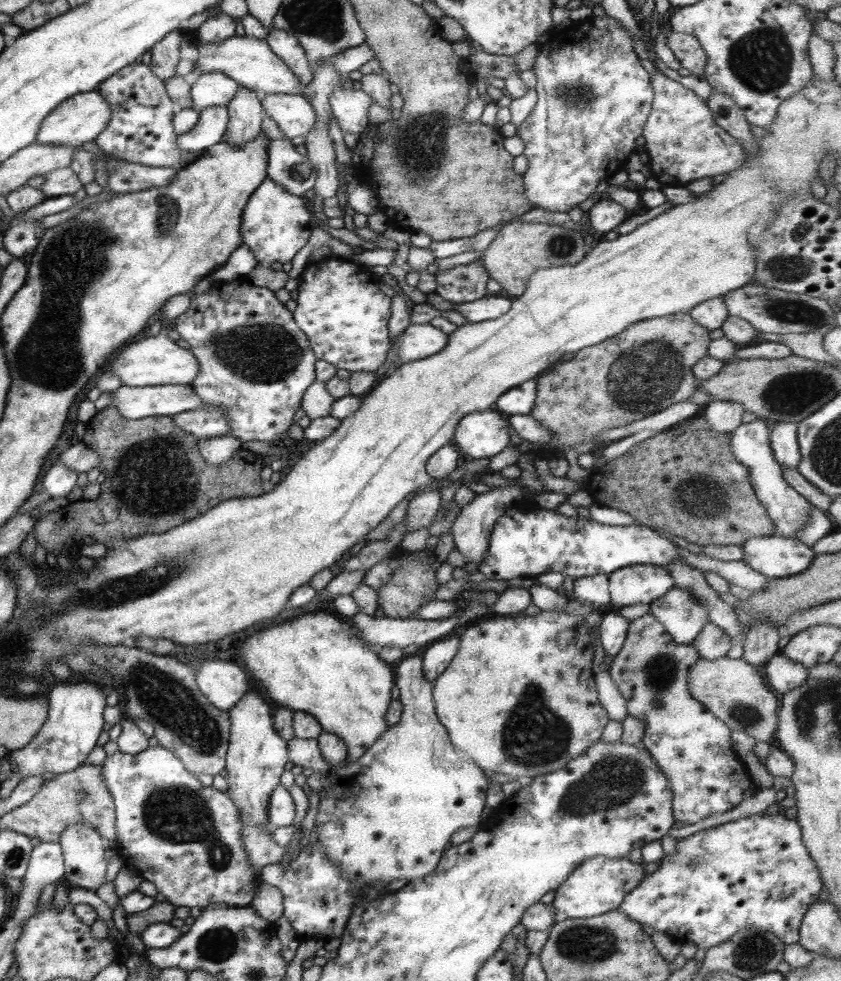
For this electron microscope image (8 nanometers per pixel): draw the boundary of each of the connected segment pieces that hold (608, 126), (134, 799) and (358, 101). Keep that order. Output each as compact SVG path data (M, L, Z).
M591 16L585 20L554 30L545 45L538 45L533 70L537 100L526 119L516 127L524 144L528 167L522 175L524 195L533 207L551 212L567 212L594 192L600 180L624 170L626 158L636 152L635 145L652 107L653 91L649 73L641 67L631 48L625 28L612 17Z
M158 745L135 755L125 755L119 750L113 752L103 760L101 777L113 799L116 851L124 866L132 867L142 881L155 885L156 891L175 908L201 908L213 903L249 906L261 883L249 870L248 856L242 845L242 820L226 794L214 787L202 786L196 776L183 768L173 752Z
M340 84L333 89L328 101L330 104L330 114L334 116L337 126L339 126L339 130L343 135L346 132L358 135L360 132L363 132L363 128L368 125L367 110L369 110L369 106L373 105L371 98L367 94L361 89L343 89Z

